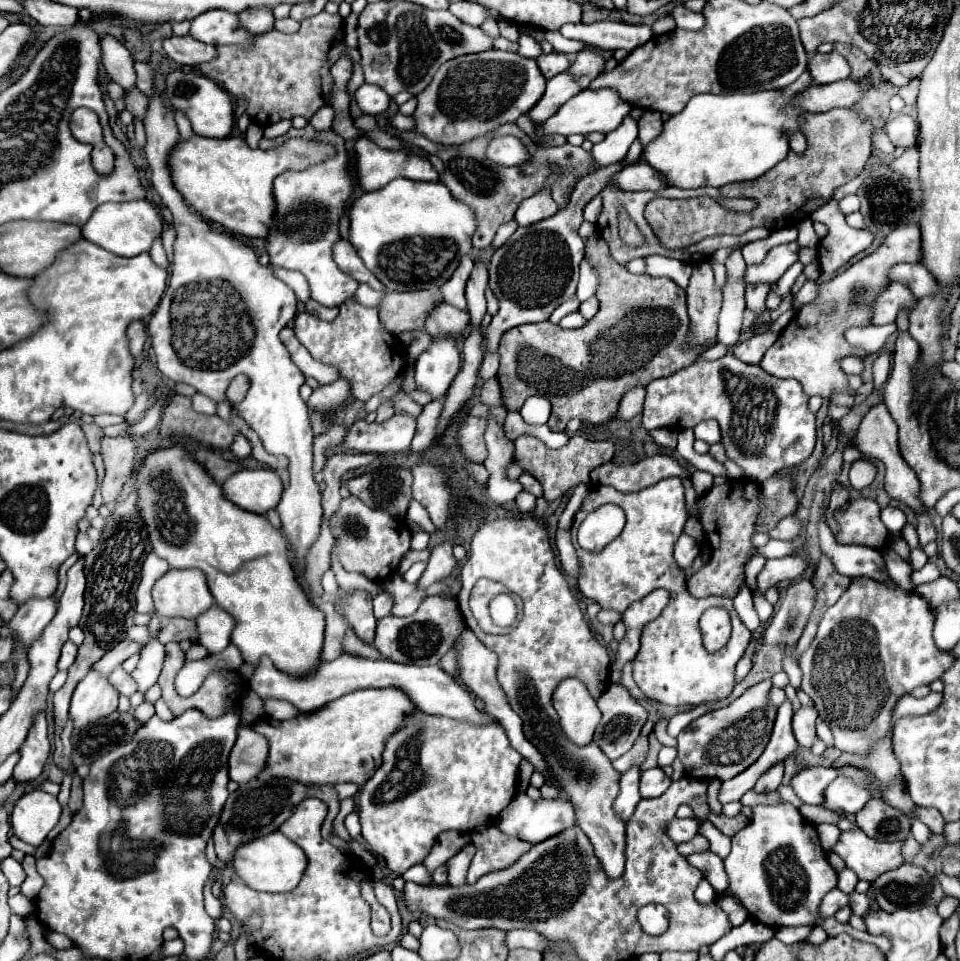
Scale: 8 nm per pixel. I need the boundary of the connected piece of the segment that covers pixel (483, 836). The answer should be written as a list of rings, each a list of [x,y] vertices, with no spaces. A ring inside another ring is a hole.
[[[480,825],[472,833],[478,835],[474,837],[476,855],[468,871],[468,883],[476,883],[482,875],[512,865],[512,861],[532,847],[530,843],[502,835],[496,825]]]

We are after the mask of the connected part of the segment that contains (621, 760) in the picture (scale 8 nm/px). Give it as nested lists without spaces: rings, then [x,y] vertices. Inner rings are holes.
[[[638,737],[636,743],[632,745],[632,749],[628,753],[624,753],[622,757],[618,757],[612,765],[620,773],[628,771],[630,767],[642,767],[642,763],[646,761],[646,753],[648,753],[648,739],[646,737]]]

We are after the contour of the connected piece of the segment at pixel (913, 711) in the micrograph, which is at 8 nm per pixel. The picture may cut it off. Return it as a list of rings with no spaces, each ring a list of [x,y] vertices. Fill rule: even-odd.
[[[928,693],[922,699],[916,699],[912,695],[900,697],[898,705],[894,709],[894,721],[898,721],[898,717],[906,717],[906,715],[924,715],[924,713],[930,713],[940,703],[942,703],[942,693]]]

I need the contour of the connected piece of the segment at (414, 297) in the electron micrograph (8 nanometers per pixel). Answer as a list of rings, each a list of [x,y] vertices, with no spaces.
[[[386,293],[380,303],[380,323],[388,333],[400,335],[404,331],[418,331],[418,339],[410,347],[414,359],[432,341],[424,329],[424,321],[436,301],[438,297],[434,293]]]

